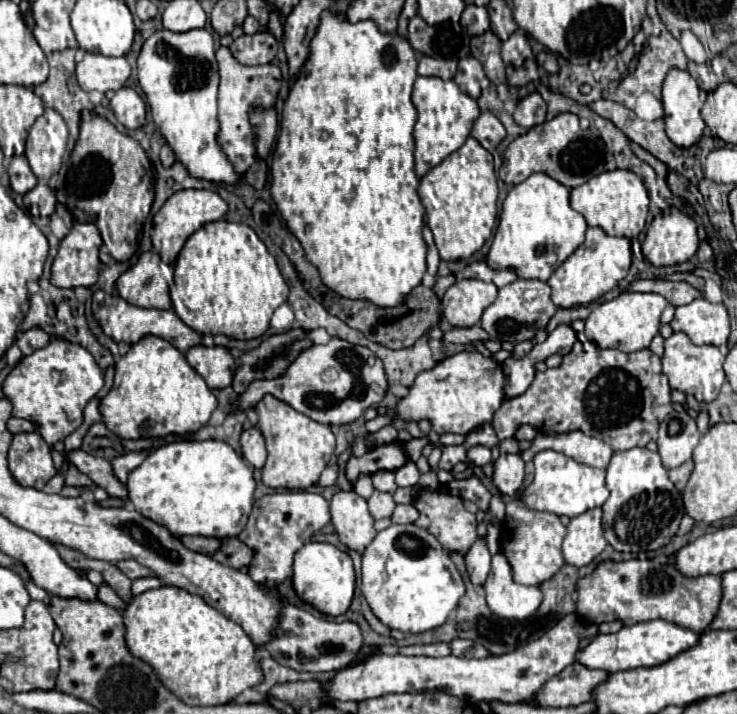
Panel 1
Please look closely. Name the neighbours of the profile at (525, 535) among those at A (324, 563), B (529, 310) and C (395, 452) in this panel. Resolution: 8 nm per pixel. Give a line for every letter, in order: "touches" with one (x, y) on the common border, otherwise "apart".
A: apart
B: apart
C: apart

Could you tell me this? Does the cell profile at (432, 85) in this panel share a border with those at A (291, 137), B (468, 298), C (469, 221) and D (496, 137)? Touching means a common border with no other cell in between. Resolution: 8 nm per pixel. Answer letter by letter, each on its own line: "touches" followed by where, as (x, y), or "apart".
A: touches (413, 128)
B: apart
C: touches (445, 158)
D: touches (474, 123)

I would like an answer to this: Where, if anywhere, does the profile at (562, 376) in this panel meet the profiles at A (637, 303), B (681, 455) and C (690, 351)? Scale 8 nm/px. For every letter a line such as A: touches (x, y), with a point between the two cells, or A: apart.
A: touches (615, 348)
B: touches (660, 423)
C: touches (665, 374)

